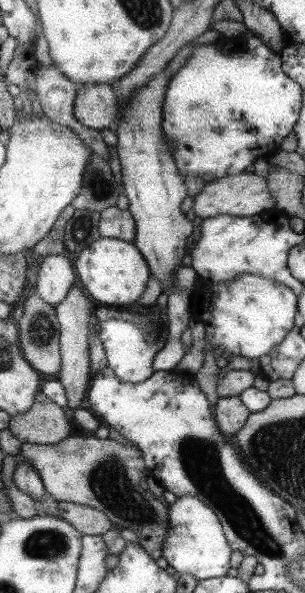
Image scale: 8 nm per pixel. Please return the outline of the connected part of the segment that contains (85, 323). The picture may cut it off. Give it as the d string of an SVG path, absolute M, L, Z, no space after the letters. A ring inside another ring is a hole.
M74 287L65 295L65 299L55 307L56 316L60 322L60 353L63 355L63 367L55 377L65 388L67 393L67 407L71 411L81 407L81 401L87 395L87 387L91 380L90 345L91 313L94 310L91 301L83 294L79 287Z

